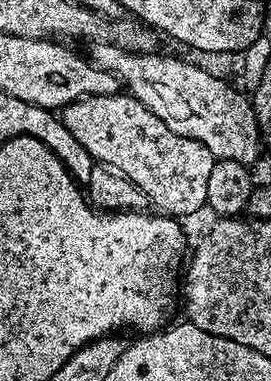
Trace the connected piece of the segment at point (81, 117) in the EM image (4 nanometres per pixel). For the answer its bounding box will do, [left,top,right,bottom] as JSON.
[61,91,216,218]

